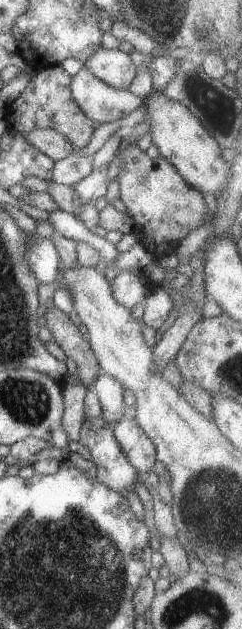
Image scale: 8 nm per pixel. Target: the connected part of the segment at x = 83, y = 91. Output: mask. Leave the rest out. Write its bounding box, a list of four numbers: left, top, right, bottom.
[69,68,144,125]

